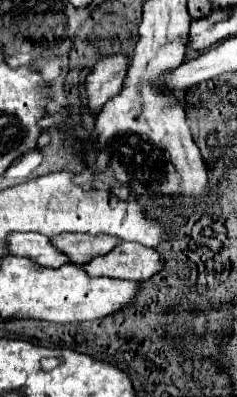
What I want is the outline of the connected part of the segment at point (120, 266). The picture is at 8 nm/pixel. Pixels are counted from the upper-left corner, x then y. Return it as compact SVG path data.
M119 241L115 249L105 255L97 255L91 261L81 265L89 277L115 277L115 279L131 279L143 281L153 277L161 267L161 255L155 249L145 245Z

